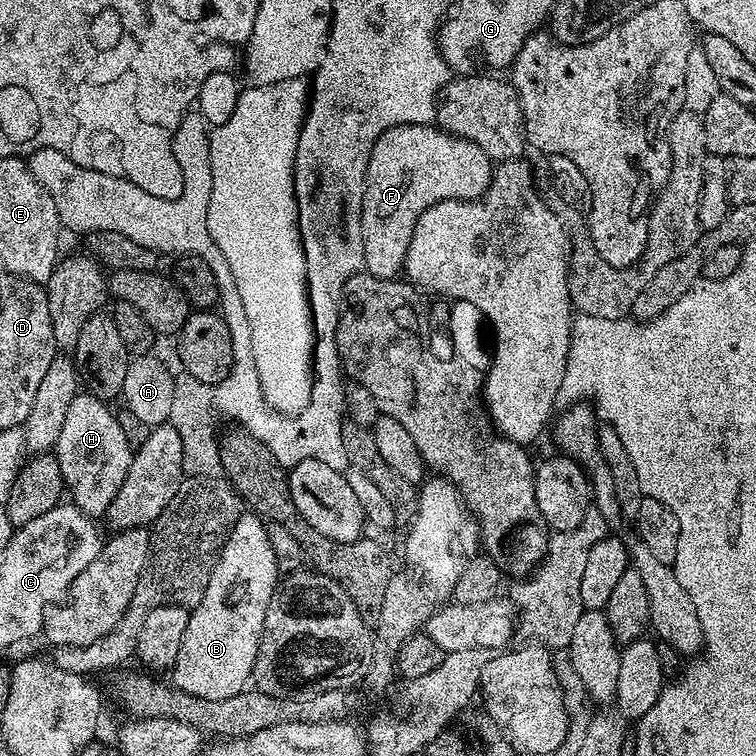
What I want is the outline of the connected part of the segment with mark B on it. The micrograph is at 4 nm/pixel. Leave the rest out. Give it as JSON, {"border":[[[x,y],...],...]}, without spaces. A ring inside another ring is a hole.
{"border":[[[251,510],[240,515],[220,551],[214,574],[210,574],[210,586],[206,586],[206,594],[202,594],[202,602],[191,609],[186,622],[186,634],[182,634],[182,646],[176,655],[176,665],[170,670],[170,680],[186,694],[194,694],[194,698],[234,698],[234,694],[249,687],[266,622],[266,606],[270,606],[270,598],[278,587],[278,569],[274,562],[274,550],[270,547],[268,524],[260,519]]]}

